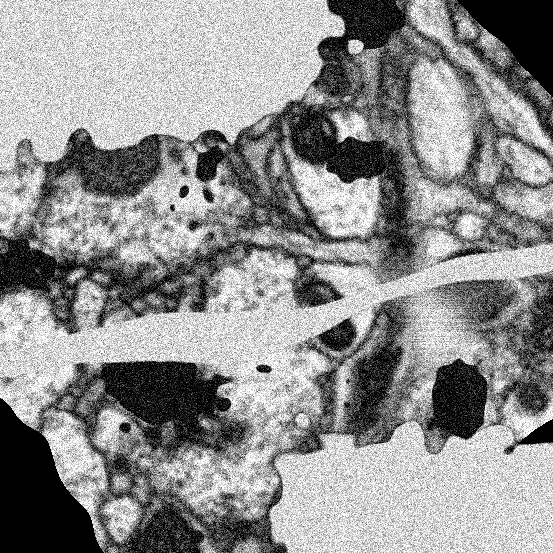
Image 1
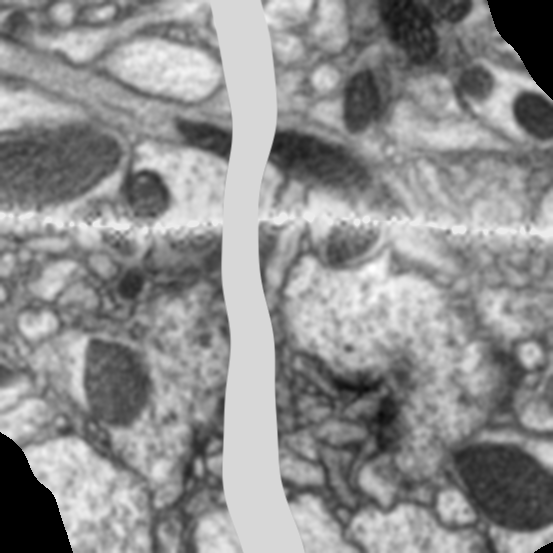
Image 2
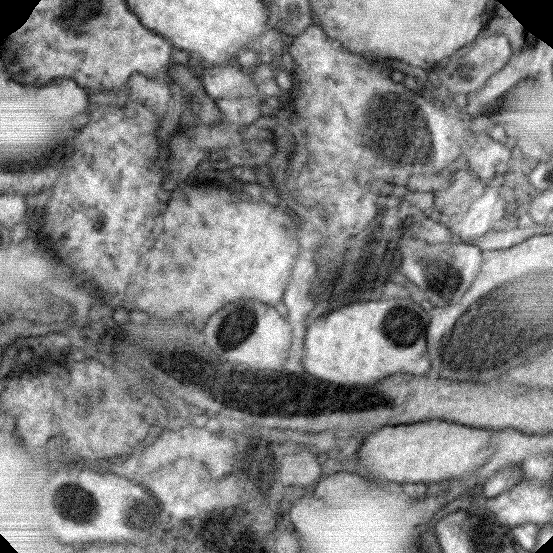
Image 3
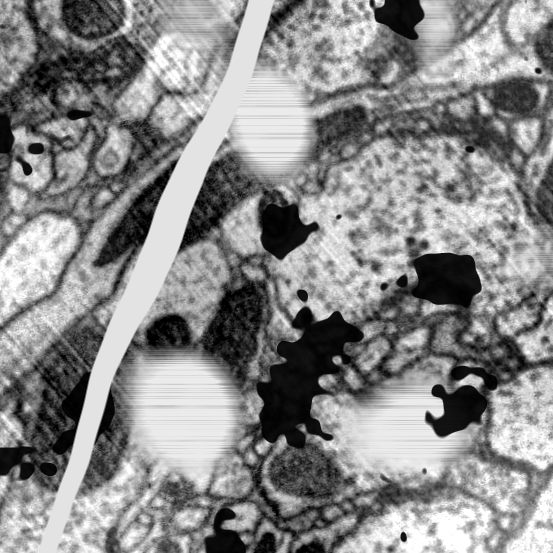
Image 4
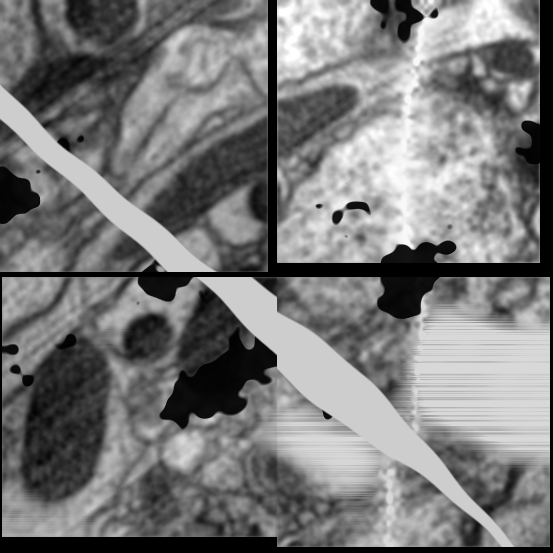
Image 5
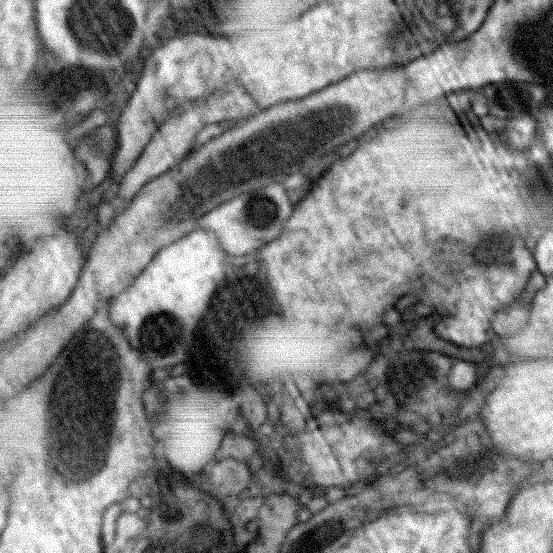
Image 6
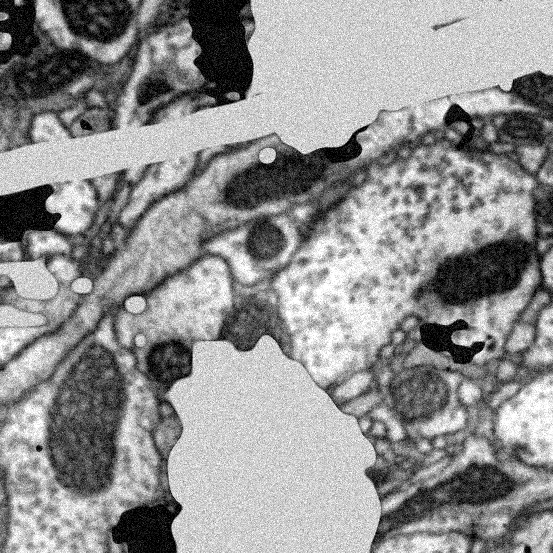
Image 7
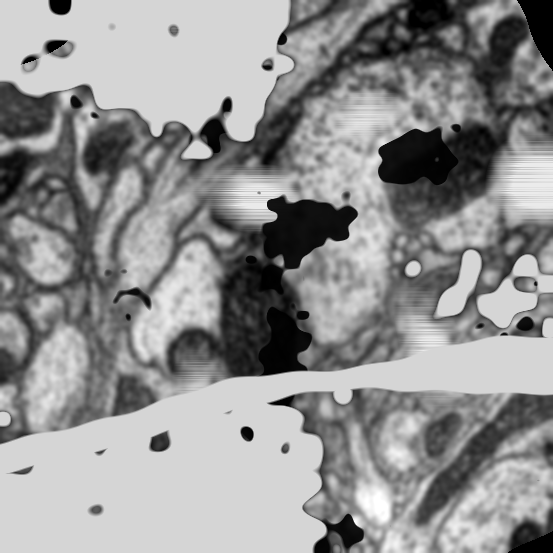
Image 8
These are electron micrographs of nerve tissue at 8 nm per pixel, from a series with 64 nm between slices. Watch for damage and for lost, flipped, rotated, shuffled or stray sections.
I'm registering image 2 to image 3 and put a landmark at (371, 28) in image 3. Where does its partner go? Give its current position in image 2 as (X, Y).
(110, 488)

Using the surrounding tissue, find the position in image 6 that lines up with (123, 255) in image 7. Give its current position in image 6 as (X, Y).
(117, 235)

